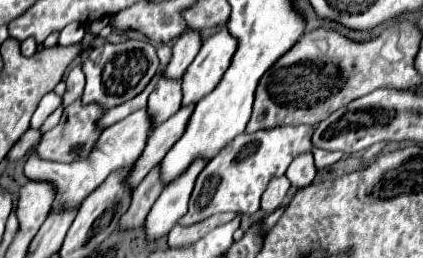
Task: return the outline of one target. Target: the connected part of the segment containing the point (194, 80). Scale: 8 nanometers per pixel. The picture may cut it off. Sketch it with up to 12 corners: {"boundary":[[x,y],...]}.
{"boundary":[[210,36],[182,76],[182,106],[198,104],[230,66],[236,40]]}

